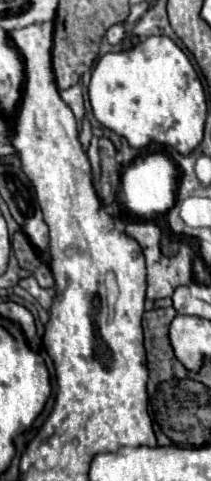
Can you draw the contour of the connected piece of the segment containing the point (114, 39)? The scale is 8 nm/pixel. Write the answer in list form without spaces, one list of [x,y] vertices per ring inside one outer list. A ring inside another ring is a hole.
[[[112,25],[108,31],[106,31],[106,39],[108,39],[108,43],[110,45],[116,45],[116,43],[120,43],[122,39],[124,39],[124,35],[126,35],[126,29],[124,29],[124,25]]]

